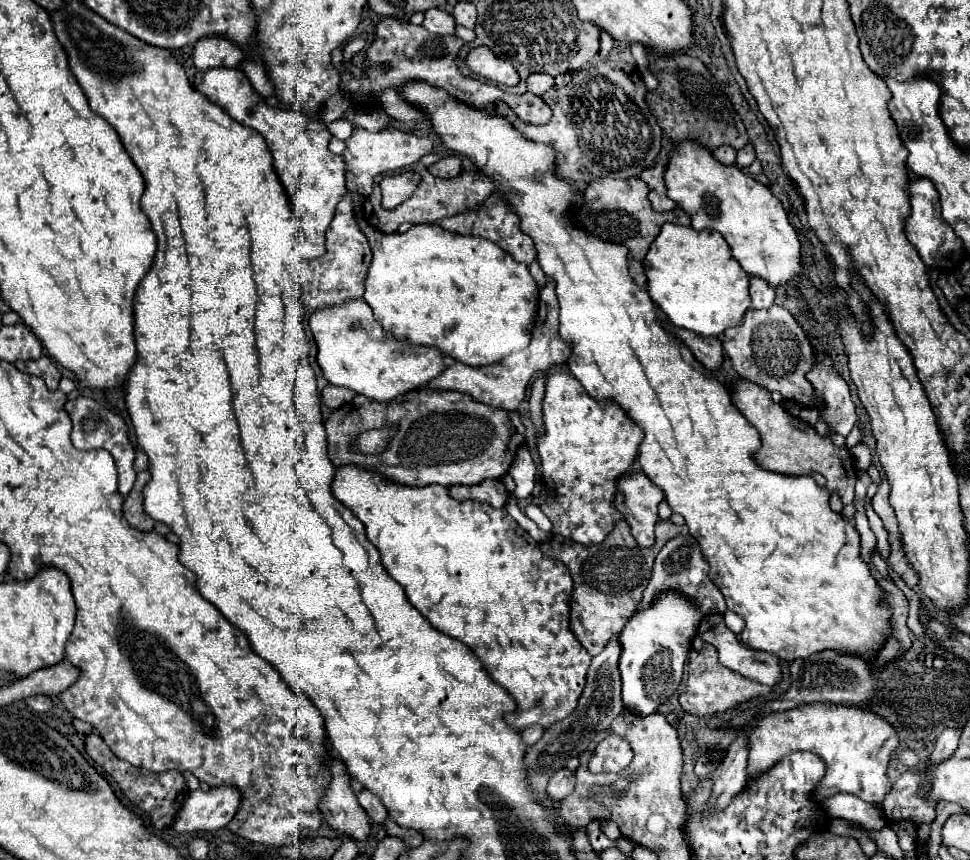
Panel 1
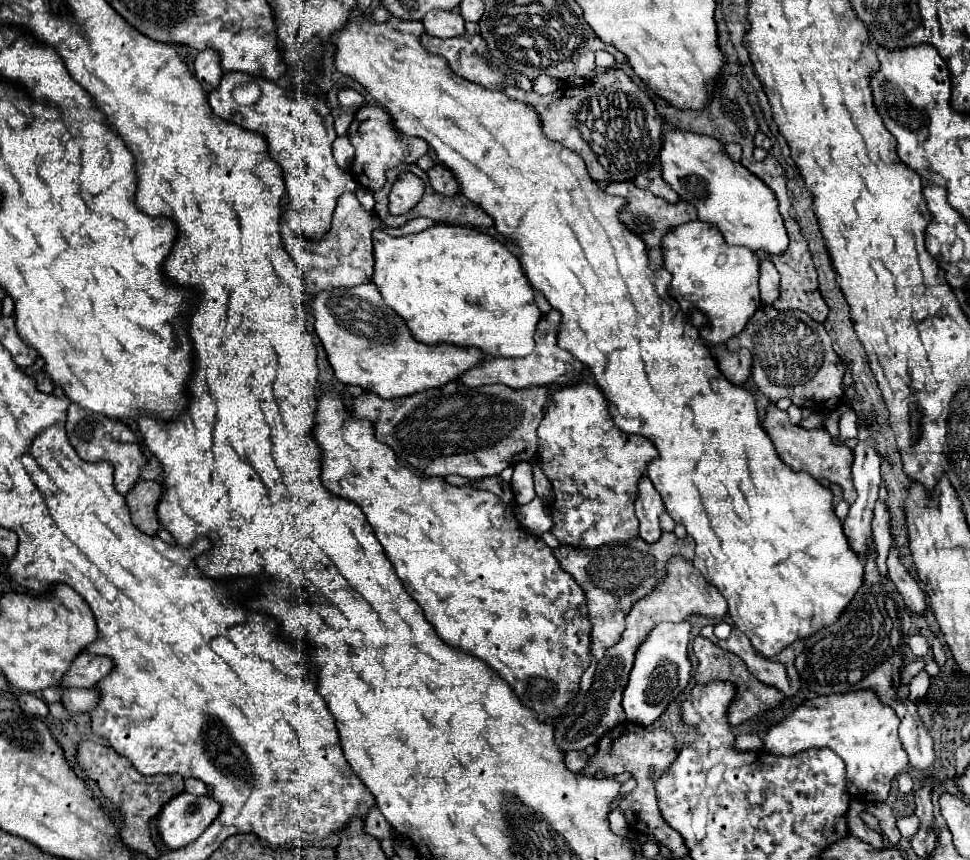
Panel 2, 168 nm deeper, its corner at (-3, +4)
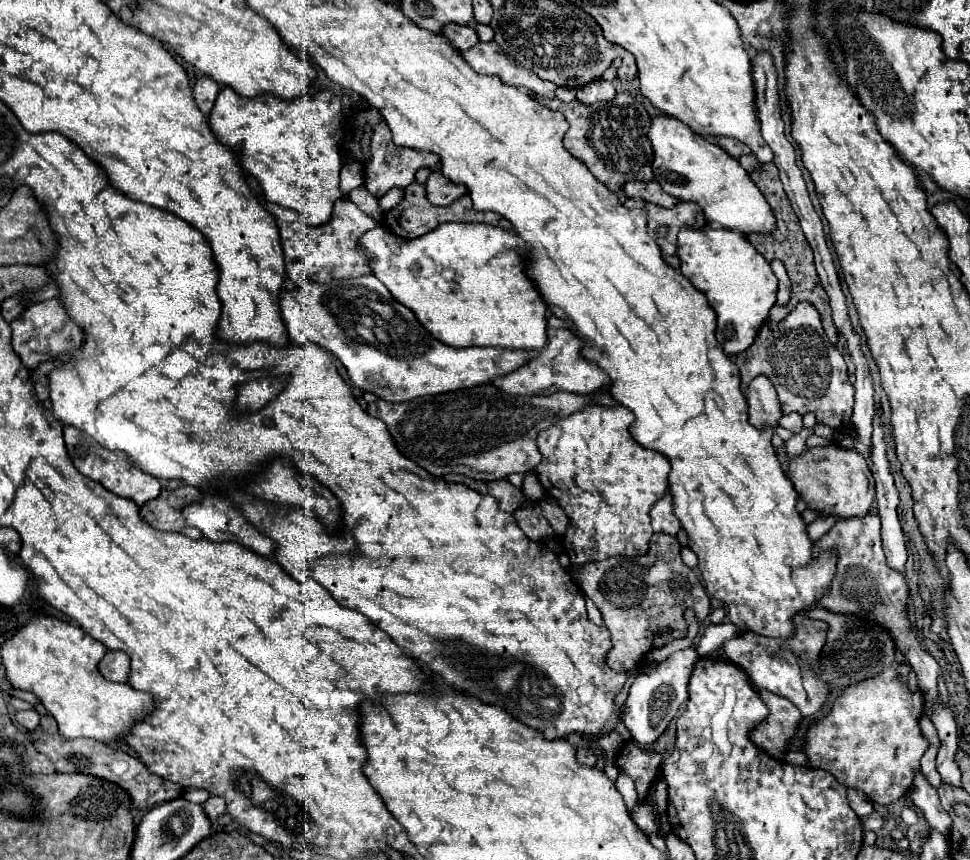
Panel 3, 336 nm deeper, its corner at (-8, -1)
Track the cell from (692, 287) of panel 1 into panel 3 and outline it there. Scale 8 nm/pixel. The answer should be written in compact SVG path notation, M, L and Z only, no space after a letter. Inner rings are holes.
M684 228L678 234L678 248L682 262L680 272L696 290L704 292L718 316L716 340L730 356L748 350L760 326L766 322L770 308L776 304L778 278L774 276L770 262L756 252L744 234L734 230Z

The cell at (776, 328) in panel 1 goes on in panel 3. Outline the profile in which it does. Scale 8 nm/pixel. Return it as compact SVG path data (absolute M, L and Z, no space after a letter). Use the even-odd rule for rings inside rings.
M810 302L798 304L780 324L766 322L754 344L736 356L736 364L742 376L742 390L760 374L770 378L784 414L814 412L818 422L834 430L842 430L844 426L846 430L852 428L854 386L848 380L848 366L844 356L826 340L820 314Z

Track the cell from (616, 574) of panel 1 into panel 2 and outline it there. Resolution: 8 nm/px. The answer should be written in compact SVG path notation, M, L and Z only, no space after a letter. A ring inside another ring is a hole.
M661 533L661 539L657 543L645 543L641 537L633 537L631 541L617 541L609 545L601 545L599 549L579 549L571 545L559 545L553 549L555 559L559 565L575 577L575 581L583 587L589 607L589 621L591 621L591 653L595 659L601 659L605 651L619 641L623 629L625 629L625 617L639 601L645 597L657 581L665 575L665 561L679 553L685 559L693 561L693 549L695 541L691 541L691 535L685 539L677 539L675 533Z

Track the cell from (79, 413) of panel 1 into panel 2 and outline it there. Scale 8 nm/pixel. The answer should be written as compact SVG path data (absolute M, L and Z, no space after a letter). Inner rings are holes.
M71 403L67 409L67 435L79 457L83 457L85 461L109 461L115 467L115 489L119 493L125 495L135 485L145 455L137 443L135 433L125 423L109 417L99 417L97 413Z

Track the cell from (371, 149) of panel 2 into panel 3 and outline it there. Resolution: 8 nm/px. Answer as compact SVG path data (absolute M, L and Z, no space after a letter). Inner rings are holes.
M380 122L380 126L376 124L374 134L372 134L372 142L370 142L370 152L372 152L372 160L364 168L364 186L376 198L382 198L390 188L396 188L396 186L398 188L406 188L414 180L414 174L416 174L418 168L422 168L422 166L434 168L440 162L438 154L416 152L416 150L410 150L410 148L398 148L398 146L394 146L392 134L390 134L386 122Z

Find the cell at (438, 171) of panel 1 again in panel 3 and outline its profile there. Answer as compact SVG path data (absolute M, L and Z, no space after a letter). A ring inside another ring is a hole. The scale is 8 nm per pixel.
M434 170L426 182L426 192L428 192L428 200L436 206L448 206L452 204L456 198L466 194L466 188L462 184L454 184L448 178L444 178L438 170Z

